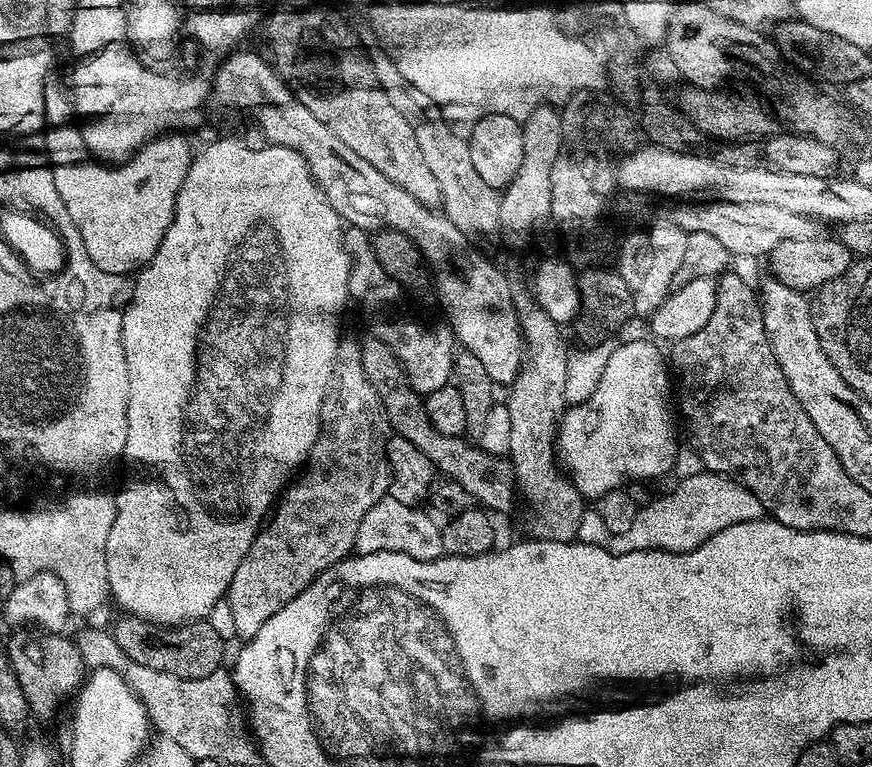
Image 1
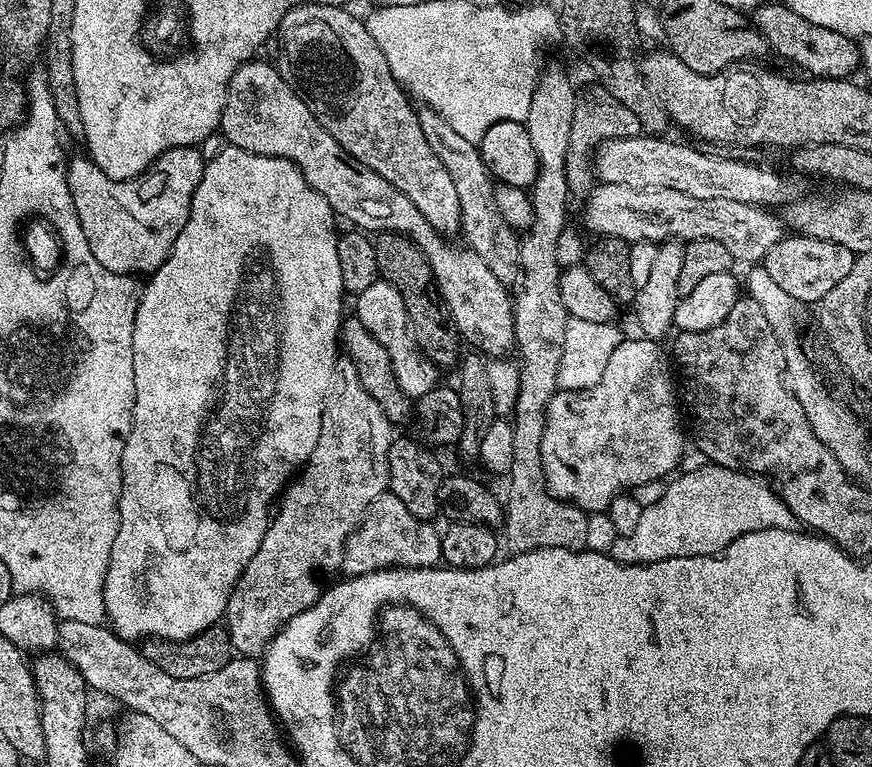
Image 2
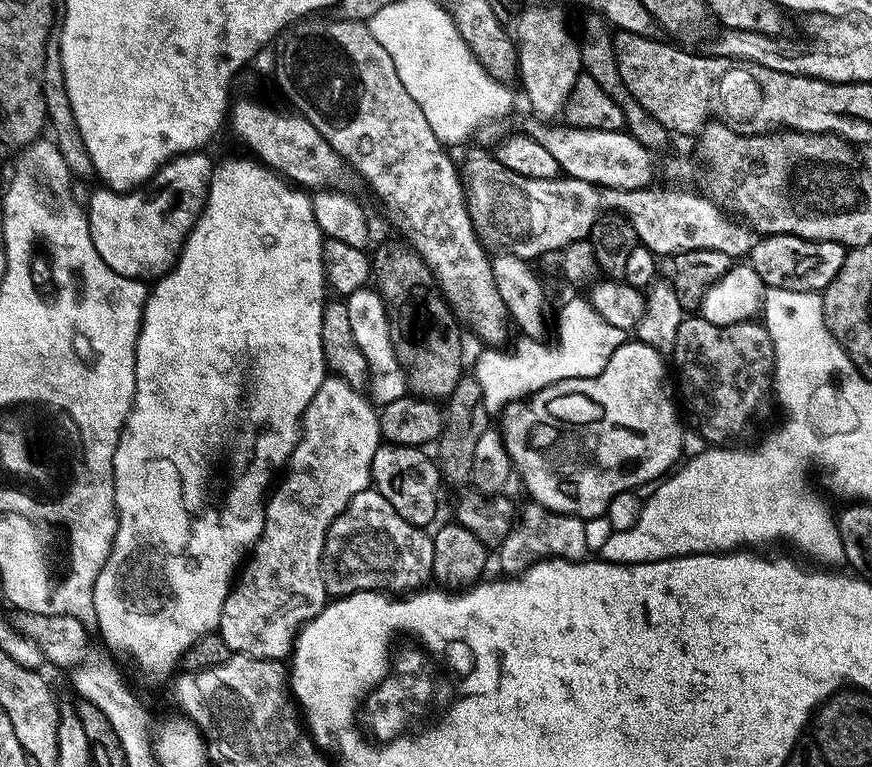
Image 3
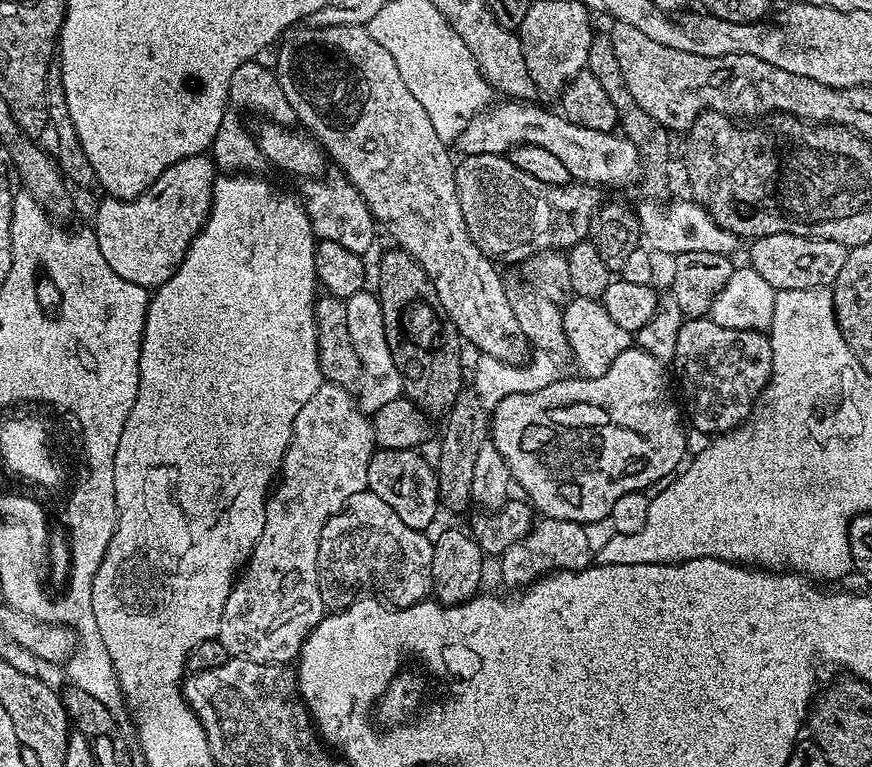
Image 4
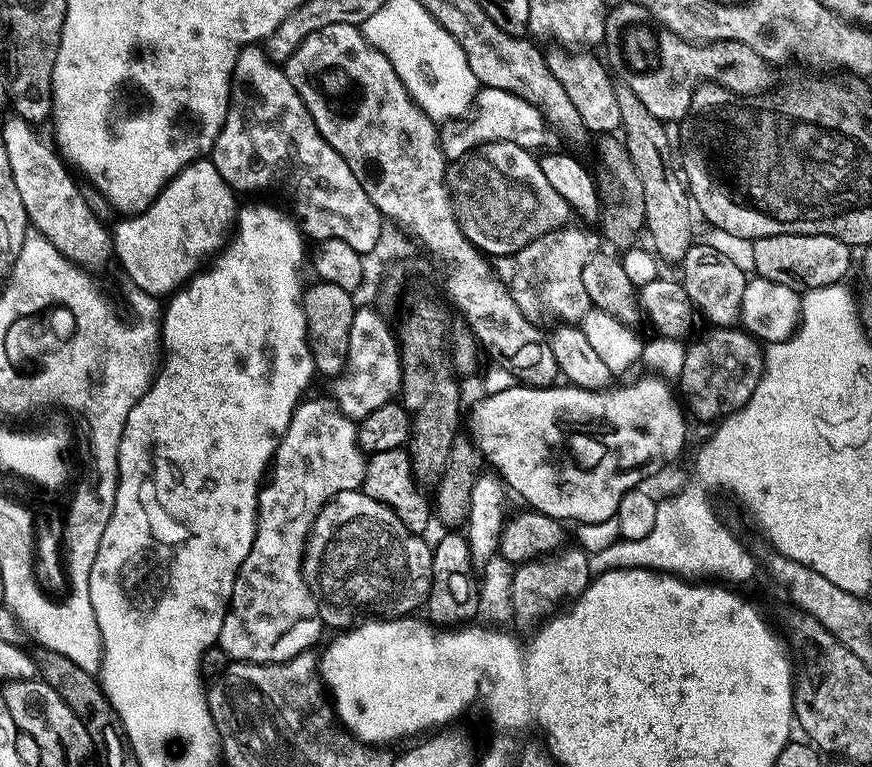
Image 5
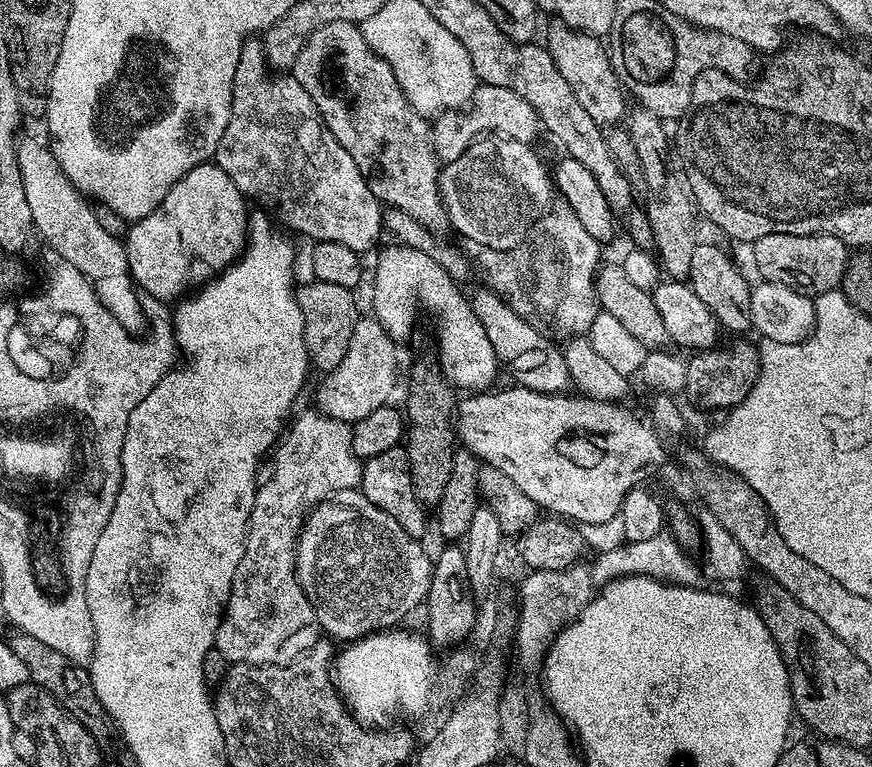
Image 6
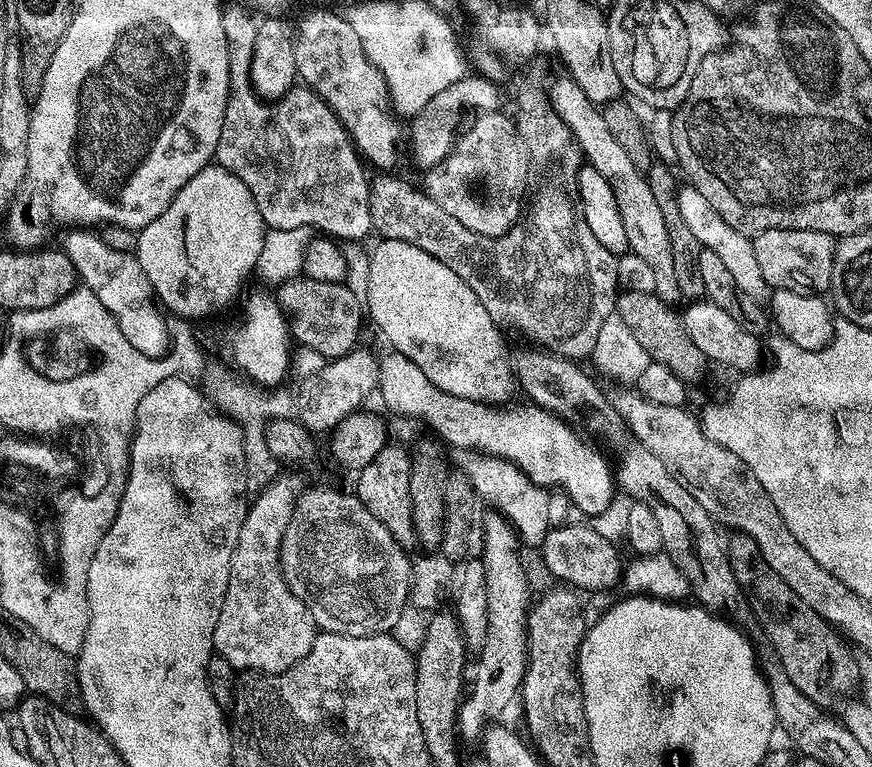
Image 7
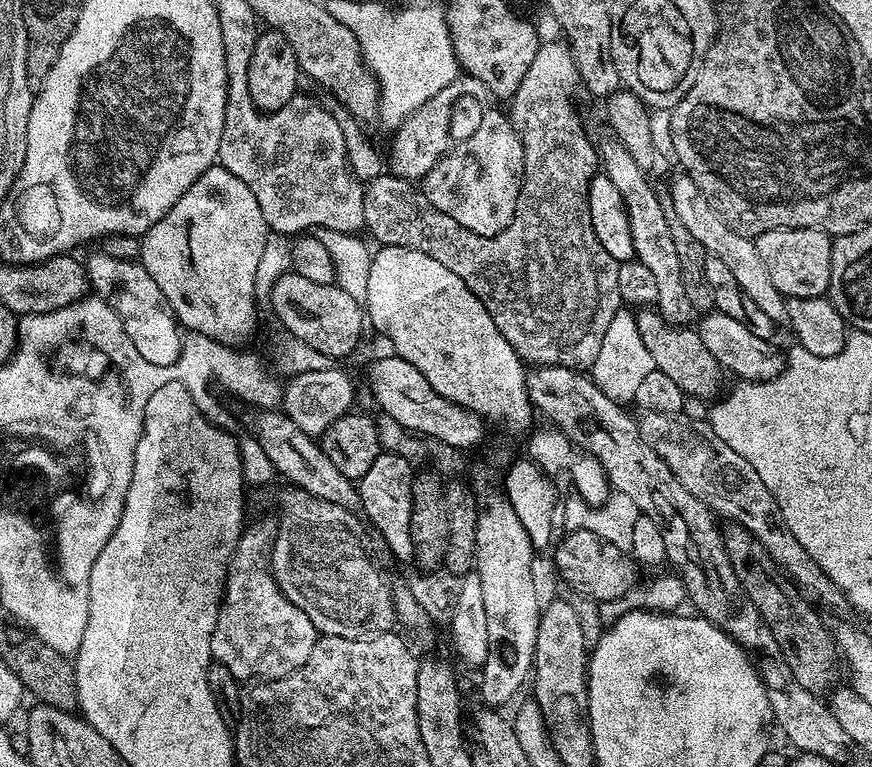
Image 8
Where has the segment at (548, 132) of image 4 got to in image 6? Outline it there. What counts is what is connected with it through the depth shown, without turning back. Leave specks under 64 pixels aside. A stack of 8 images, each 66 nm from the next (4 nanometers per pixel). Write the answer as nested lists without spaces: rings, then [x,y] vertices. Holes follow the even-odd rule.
[[[480,84],[472,94],[468,119],[462,118],[459,113],[443,113],[437,115],[432,129],[432,146],[438,160],[443,165],[448,165],[469,148],[473,141],[485,134],[505,136],[508,140],[517,140],[523,144],[532,144],[536,135],[541,135],[542,125],[536,117],[536,112],[514,90],[506,90],[502,86]]]

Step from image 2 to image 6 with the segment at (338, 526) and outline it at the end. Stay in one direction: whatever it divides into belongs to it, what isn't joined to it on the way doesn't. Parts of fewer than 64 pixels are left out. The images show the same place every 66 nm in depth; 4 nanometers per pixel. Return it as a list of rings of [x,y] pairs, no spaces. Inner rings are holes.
[[[313,410],[313,412],[304,412],[296,421],[291,421],[290,427],[287,429],[286,435],[279,441],[278,447],[275,449],[276,458],[274,458],[275,468],[273,477],[266,485],[257,487],[256,501],[252,507],[252,513],[248,519],[248,540],[244,543],[244,553],[242,554],[242,562],[238,562],[238,570],[234,570],[234,578],[232,579],[232,593],[228,599],[228,606],[224,610],[223,616],[220,618],[218,626],[218,634],[216,635],[216,643],[214,647],[222,654],[226,654],[226,658],[232,664],[251,664],[253,666],[282,666],[285,660],[291,656],[302,654],[313,648],[317,640],[321,639],[322,621],[317,615],[317,609],[308,601],[308,595],[302,590],[300,580],[296,576],[296,546],[300,543],[300,533],[304,527],[305,519],[313,508],[317,508],[324,500],[336,495],[337,492],[351,492],[359,485],[360,474],[362,471],[362,462],[352,452],[352,429],[343,420],[336,420],[333,416],[327,416],[325,412]]]

